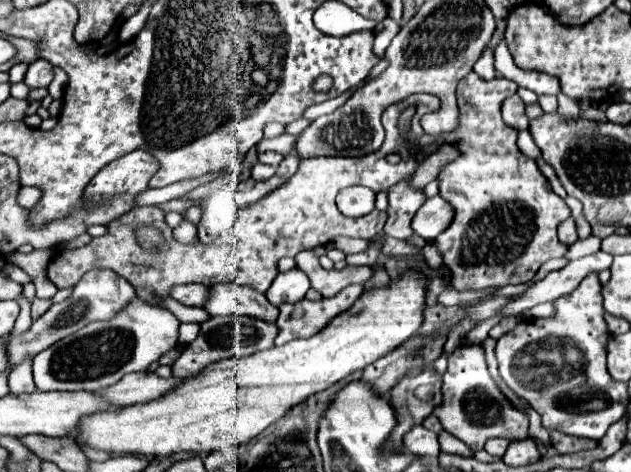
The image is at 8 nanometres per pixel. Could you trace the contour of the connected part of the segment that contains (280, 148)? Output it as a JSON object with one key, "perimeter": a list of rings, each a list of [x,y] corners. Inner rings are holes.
{"perimeter":[[[282,134],[282,136],[276,136],[276,138],[262,138],[256,146],[258,154],[262,152],[268,152],[268,150],[274,150],[274,152],[280,152],[280,154],[288,154],[290,152],[290,144],[294,142],[294,136],[288,136],[288,134]]]}

